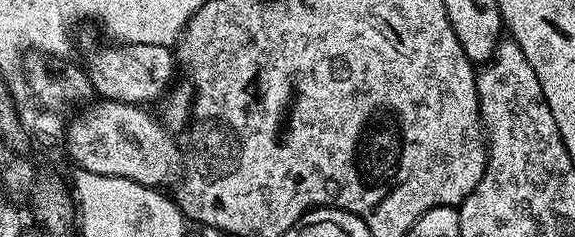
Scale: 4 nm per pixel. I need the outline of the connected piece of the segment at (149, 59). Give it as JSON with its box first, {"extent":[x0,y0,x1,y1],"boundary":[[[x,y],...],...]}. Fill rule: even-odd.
{"extent":[85,43,177,107],"boundary":[[[107,43],[104,49],[95,49],[88,55],[85,72],[89,75],[96,94],[102,100],[147,107],[150,106],[150,101],[156,100],[155,102],[158,102],[168,92],[169,86],[172,84],[173,78],[177,73],[177,62],[174,52],[166,45]]]}

